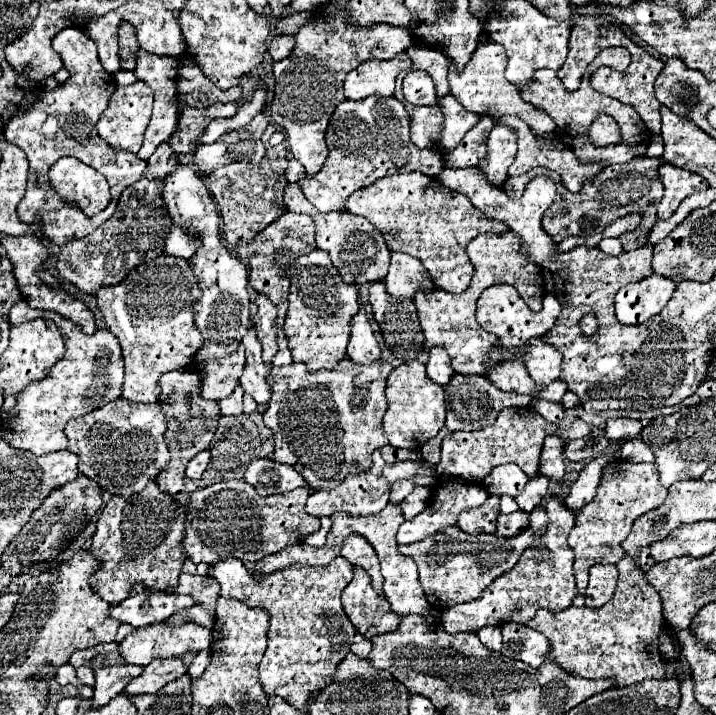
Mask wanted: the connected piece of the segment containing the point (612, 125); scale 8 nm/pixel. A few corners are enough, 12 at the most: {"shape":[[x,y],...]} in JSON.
{"shape":[[606,114],[582,134],[594,146],[610,146],[622,140],[616,120]]}

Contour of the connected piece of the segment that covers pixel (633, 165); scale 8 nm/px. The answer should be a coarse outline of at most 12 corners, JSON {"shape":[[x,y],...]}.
{"shape":[[634,158],[586,180],[578,194],[560,176],[542,218],[556,240],[592,236],[642,212],[636,246],[656,222],[662,158]]}

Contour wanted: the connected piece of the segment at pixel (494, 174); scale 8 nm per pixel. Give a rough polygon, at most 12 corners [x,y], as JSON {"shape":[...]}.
{"shape":[[496,122],[480,168],[504,184],[516,156],[516,130]]}

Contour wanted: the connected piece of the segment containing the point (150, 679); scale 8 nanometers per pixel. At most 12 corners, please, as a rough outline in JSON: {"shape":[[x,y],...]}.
{"shape":[[156,658],[126,694],[158,692],[186,674],[182,658]]}

